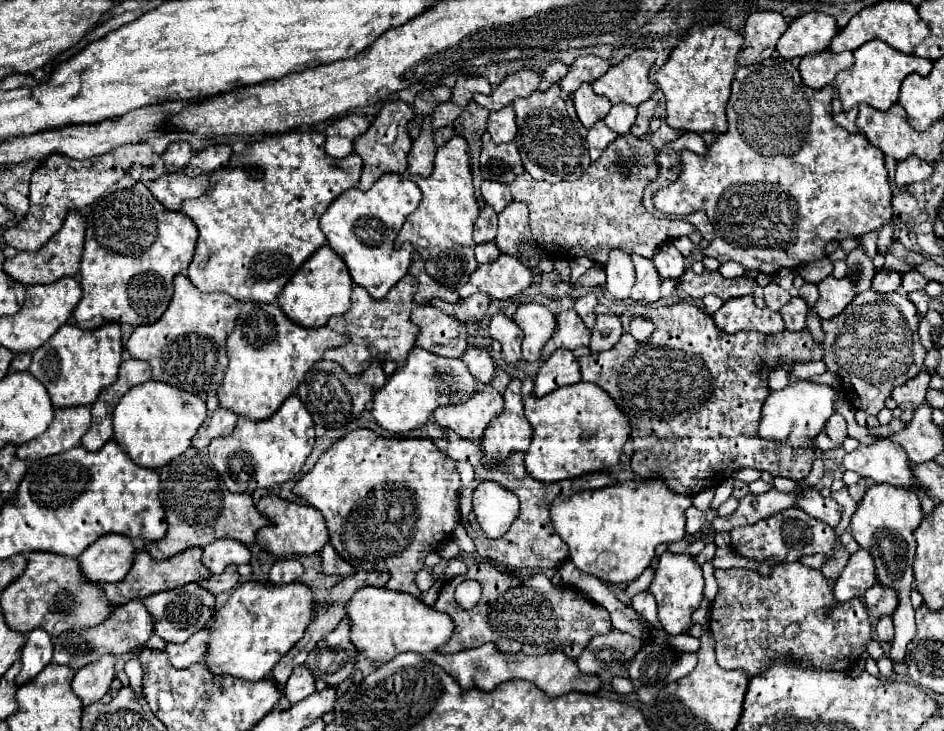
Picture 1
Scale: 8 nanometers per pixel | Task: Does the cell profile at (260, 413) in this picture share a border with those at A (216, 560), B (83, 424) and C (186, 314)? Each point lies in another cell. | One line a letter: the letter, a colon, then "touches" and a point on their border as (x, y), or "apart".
A: apart
B: apart
C: touches (227, 349)

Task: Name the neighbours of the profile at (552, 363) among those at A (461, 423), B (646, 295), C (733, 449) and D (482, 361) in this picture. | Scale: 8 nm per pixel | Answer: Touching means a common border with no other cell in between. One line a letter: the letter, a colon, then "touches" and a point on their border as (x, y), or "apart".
A: apart
B: apart
C: touches (579, 369)
D: apart

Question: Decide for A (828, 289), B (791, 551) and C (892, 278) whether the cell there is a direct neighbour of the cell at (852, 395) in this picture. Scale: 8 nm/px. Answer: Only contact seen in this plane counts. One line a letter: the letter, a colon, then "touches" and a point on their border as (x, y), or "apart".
A: touches (839, 313)
B: apart
C: touches (881, 293)

